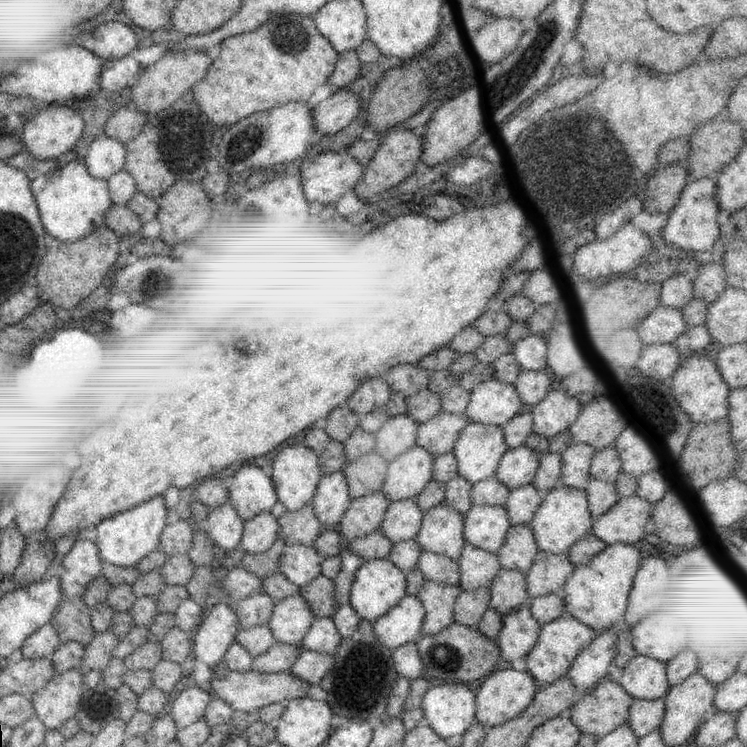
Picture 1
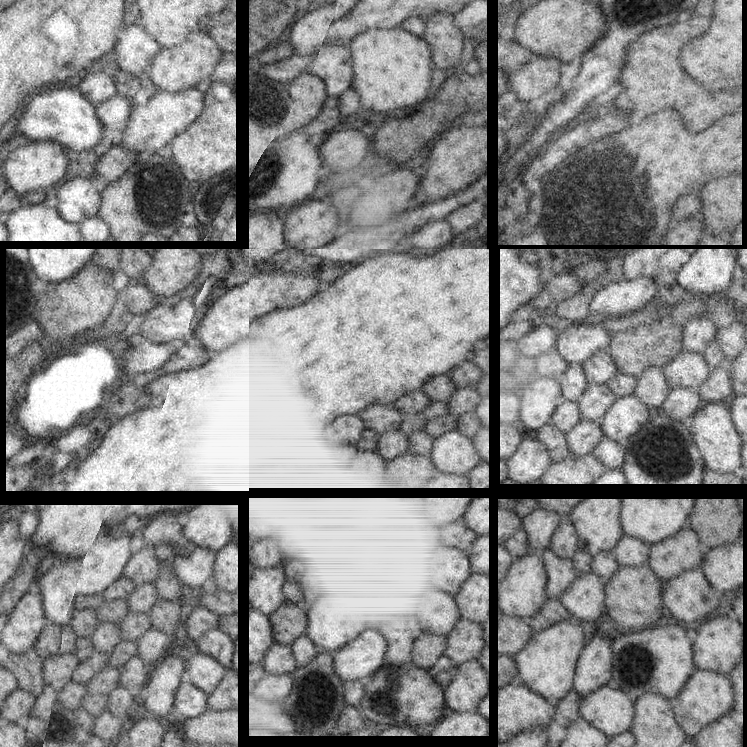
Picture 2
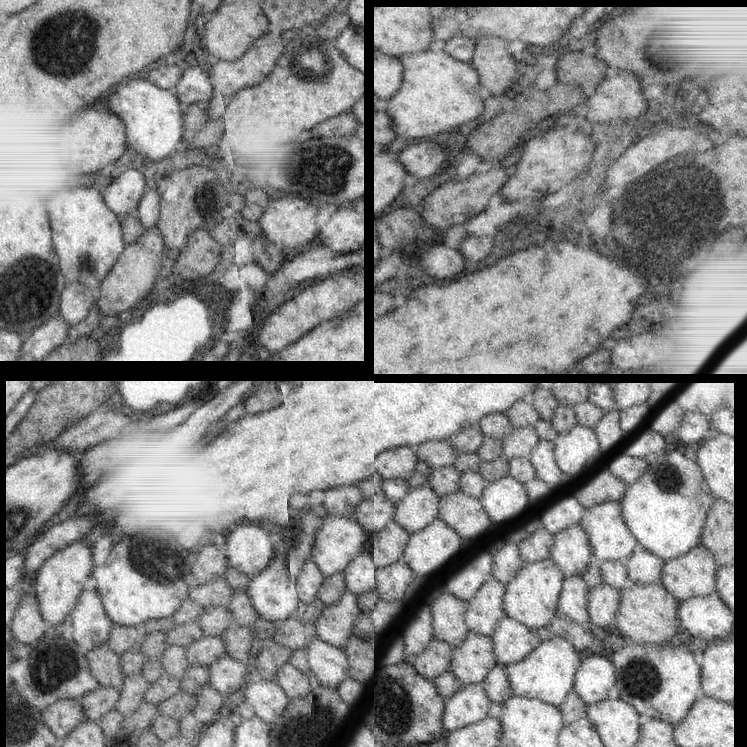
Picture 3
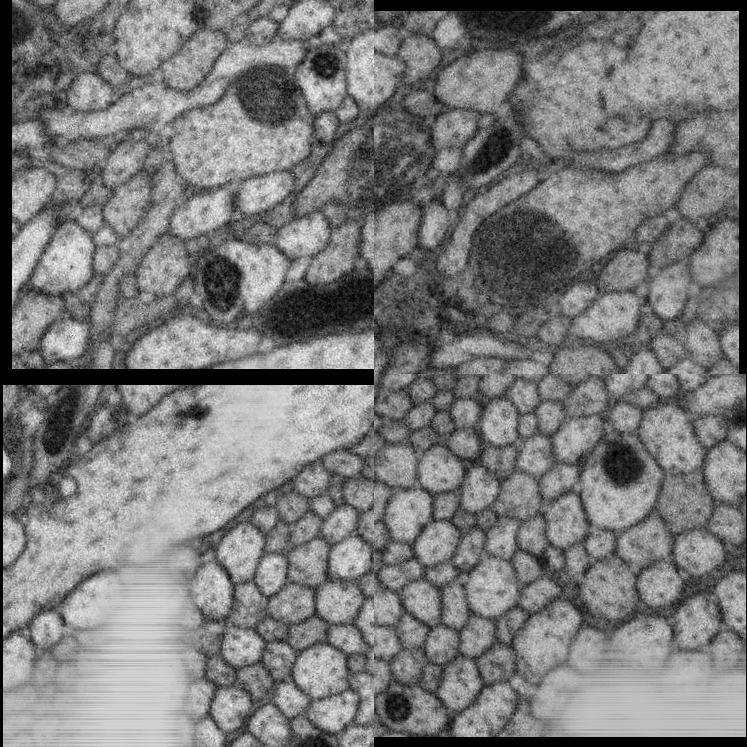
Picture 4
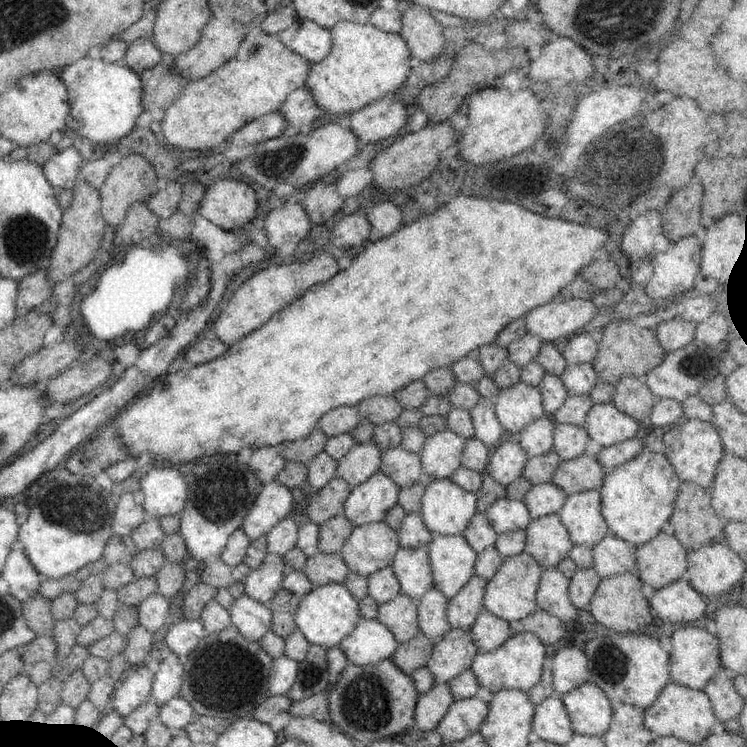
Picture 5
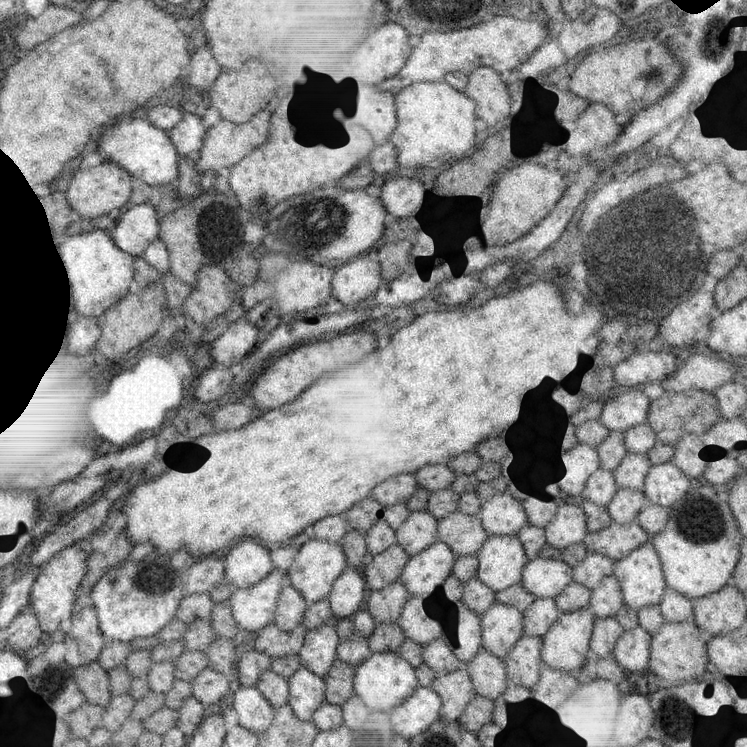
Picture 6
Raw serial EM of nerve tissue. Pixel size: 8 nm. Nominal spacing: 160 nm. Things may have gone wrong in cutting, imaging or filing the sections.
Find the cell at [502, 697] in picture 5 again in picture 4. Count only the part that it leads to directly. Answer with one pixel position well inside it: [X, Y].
[475, 727]

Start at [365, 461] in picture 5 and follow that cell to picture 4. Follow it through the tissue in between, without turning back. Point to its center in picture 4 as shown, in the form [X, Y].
[340, 522]

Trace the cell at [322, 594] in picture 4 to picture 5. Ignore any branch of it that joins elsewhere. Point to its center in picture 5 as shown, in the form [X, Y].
[370, 547]

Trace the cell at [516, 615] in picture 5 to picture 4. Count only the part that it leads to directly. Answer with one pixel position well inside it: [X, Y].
[490, 588]

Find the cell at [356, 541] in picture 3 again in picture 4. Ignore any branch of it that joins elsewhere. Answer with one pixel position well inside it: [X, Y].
[237, 555]

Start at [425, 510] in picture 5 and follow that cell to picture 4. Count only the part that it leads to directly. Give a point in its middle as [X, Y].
[407, 512]

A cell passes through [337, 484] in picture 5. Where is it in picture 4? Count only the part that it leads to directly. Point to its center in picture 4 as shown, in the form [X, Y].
[308, 563]

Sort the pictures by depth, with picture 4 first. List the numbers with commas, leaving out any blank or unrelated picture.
4, 1, 2, 6, 3, 5

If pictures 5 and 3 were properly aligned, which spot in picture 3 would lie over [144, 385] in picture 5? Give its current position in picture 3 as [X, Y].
[214, 434]

